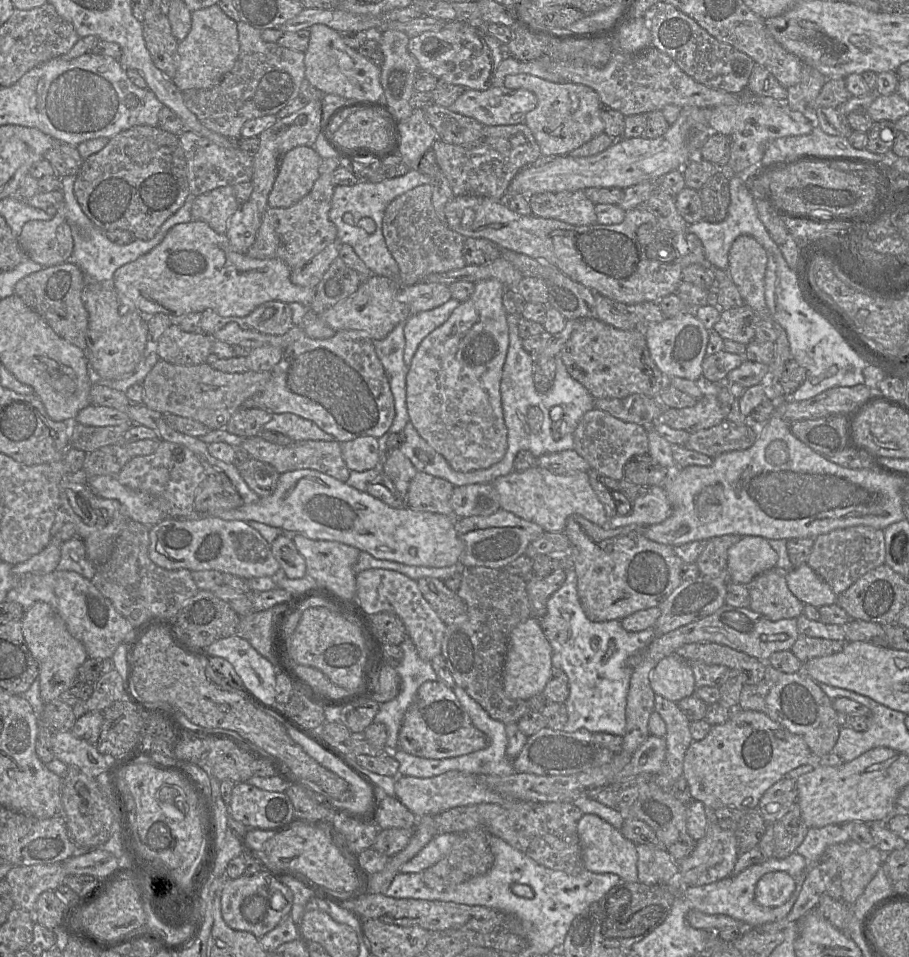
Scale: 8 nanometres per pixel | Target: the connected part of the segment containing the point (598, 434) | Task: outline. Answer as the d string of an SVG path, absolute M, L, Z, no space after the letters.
M596 408L583 415L573 433L573 440L573 449L588 462L591 469L616 481L624 479L624 466L630 458L649 453L646 427L624 422Z

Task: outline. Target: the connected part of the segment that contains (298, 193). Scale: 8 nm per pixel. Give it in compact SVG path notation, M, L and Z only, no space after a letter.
M297 146L288 151L268 196L268 206L288 208L306 196L319 177L322 160L313 147Z

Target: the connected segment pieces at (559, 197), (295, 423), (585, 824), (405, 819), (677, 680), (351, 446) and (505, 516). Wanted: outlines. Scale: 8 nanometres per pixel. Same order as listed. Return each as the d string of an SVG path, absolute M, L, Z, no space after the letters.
M583 190L546 192L529 198L532 215L555 219L574 226L597 223L595 204Z
M292 413L273 414L271 420L263 426L263 430L280 432L292 441L335 440L314 422Z
M583 814L577 824L582 862L586 870L593 873L613 873L627 882L637 882L636 844L627 840L611 824L594 814Z
M386 796L380 801L375 823L380 830L405 828L415 830L418 818L409 811L396 797Z
M676 654L660 660L649 676L653 692L663 698L679 702L695 693L695 679L688 661Z
M363 436L342 444L342 457L350 471L364 472L374 468L380 458L377 438Z
M503 509L489 516L456 518L455 529L465 546L458 563L465 567L487 568L504 568L523 555L528 545L545 532L538 524Z

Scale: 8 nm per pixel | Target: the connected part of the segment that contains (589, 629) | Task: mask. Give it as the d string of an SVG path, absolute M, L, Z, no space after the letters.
M573 568L566 571L565 582L548 599L547 613L540 619L540 625L552 647L552 666L561 669L569 682L569 695L564 703L568 717L563 731L575 732L585 729L591 733L604 732L623 736L626 728L627 694L633 670L629 667L629 658L646 649L655 637L654 629L629 632L622 627L620 620L604 622L589 620L580 604L577 575Z

